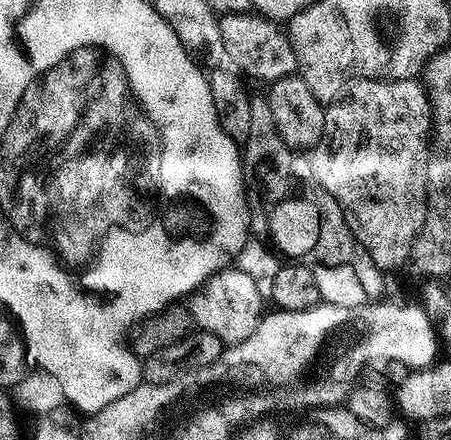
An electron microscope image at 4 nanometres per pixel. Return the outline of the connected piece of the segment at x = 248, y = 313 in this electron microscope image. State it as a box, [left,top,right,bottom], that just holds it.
[186,264,266,344]

